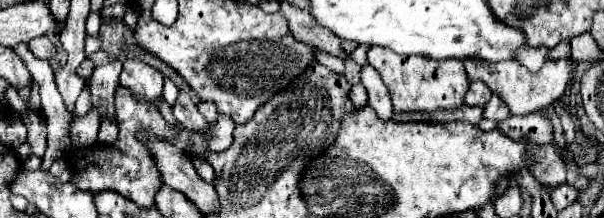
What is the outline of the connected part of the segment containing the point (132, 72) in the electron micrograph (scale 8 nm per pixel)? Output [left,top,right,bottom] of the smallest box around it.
[121,59,163,101]

